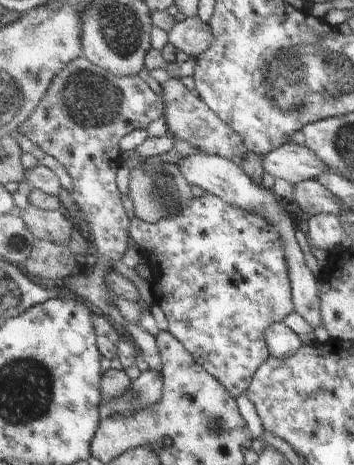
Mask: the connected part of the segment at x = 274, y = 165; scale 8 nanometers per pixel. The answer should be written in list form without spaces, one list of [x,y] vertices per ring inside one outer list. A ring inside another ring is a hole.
[[[292,142],[260,157],[263,169],[274,177],[294,185],[305,180],[317,180],[325,172],[335,173],[312,149]]]

